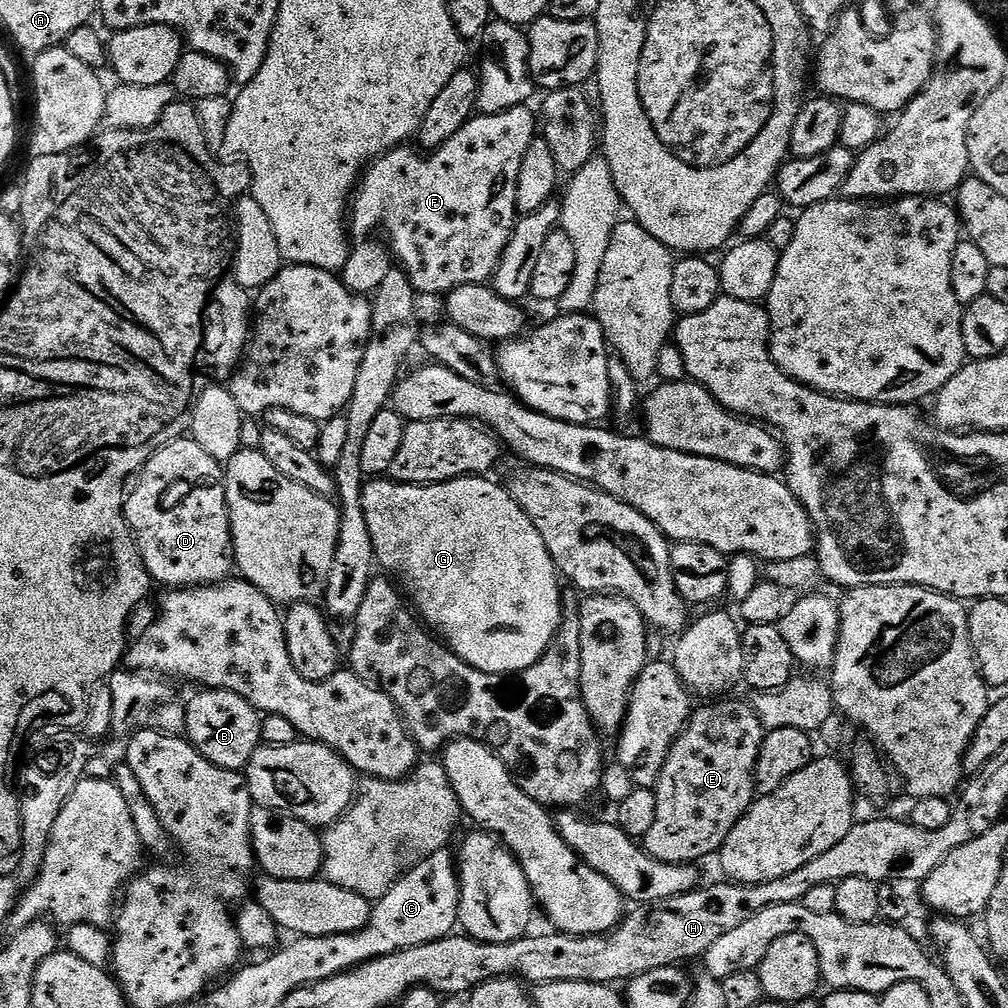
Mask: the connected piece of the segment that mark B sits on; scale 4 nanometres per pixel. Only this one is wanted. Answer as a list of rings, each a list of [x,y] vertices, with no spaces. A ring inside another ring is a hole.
[[[225,688],[200,690],[186,704],[186,739],[200,751],[202,758],[214,762],[214,766],[231,772],[247,769],[250,758],[261,747],[261,713],[246,698]]]

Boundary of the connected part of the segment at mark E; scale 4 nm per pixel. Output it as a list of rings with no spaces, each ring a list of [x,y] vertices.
[[[728,699],[705,703],[708,704],[705,708],[697,707],[689,716],[680,737],[672,743],[660,781],[654,789],[658,798],[658,815],[654,817],[650,834],[646,834],[642,841],[644,851],[658,862],[696,864],[711,852],[712,855],[719,853],[730,830],[734,830],[734,826],[757,799],[756,763],[766,729],[751,703]]]

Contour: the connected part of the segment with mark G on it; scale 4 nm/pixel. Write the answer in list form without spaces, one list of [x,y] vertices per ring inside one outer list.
[[[481,474],[479,476],[459,476],[441,484],[400,484],[391,478],[372,478],[365,483],[361,500],[366,524],[370,530],[370,538],[373,540],[375,563],[379,567],[381,564],[389,572],[385,573],[399,581],[402,588],[402,583],[404,583],[403,591],[407,593],[410,600],[410,595],[412,595],[411,603],[414,608],[414,603],[416,603],[415,611],[419,619],[433,633],[442,637],[443,643],[451,648],[453,654],[465,660],[470,666],[490,674],[506,676],[525,672],[527,668],[534,666],[534,662],[542,658],[550,642],[557,639],[559,632],[556,631],[560,628],[560,584],[562,585],[562,580],[556,571],[556,563],[552,561],[550,550],[546,550],[546,542],[542,542],[542,534],[538,534],[534,522],[520,509],[518,502],[514,502],[514,498],[503,483],[495,484],[494,481],[488,479],[492,478]]]

